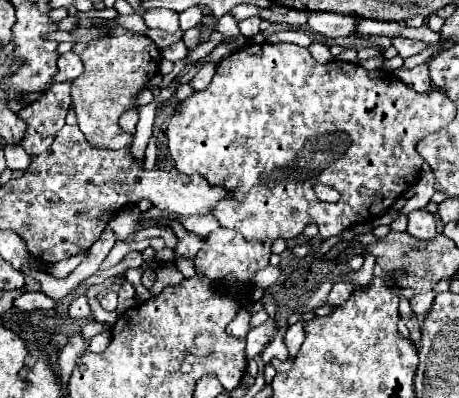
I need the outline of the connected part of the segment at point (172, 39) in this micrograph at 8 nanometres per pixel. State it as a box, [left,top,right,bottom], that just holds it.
[146,30,182,50]

